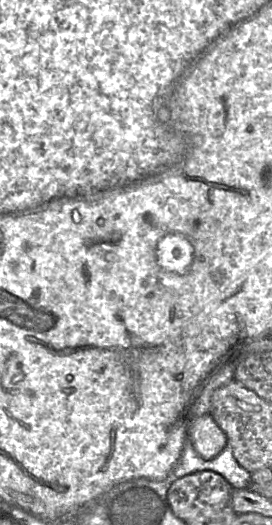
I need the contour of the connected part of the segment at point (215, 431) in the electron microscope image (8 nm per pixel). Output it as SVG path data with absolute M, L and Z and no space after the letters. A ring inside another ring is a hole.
M210 414L189 416L187 437L191 445L203 459L215 458L227 446L225 433Z

